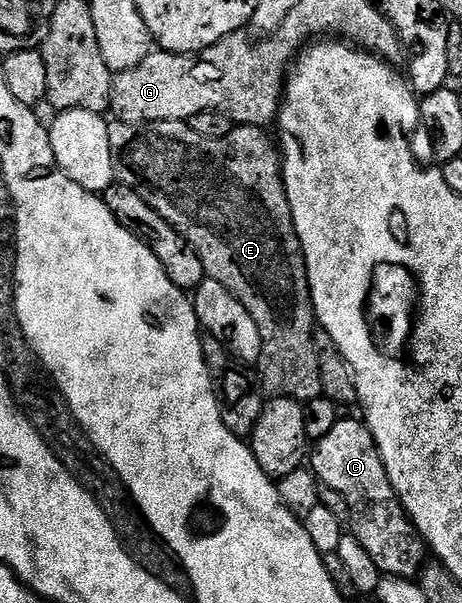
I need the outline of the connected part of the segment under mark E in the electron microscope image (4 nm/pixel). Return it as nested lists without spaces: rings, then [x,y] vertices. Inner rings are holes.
[[[157,120],[151,124],[111,123],[108,138],[112,146],[112,166],[114,167],[117,183],[136,190],[136,194],[140,194],[140,198],[144,198],[144,202],[148,202],[148,206],[152,206],[156,210],[156,214],[160,214],[160,218],[167,220],[194,247],[196,254],[200,254],[200,262],[204,262],[207,277],[220,282],[220,286],[228,286],[228,290],[244,306],[244,310],[248,310],[248,314],[252,314],[256,326],[260,326],[262,357],[258,359],[256,372],[260,377],[263,389],[271,397],[286,396],[289,400],[305,402],[315,400],[317,396],[323,395],[320,362],[318,361],[320,344],[314,341],[314,328],[316,332],[314,303],[310,297],[310,287],[306,277],[306,263],[300,246],[300,238],[296,234],[296,226],[292,218],[292,206],[288,202],[288,194],[282,177],[282,154],[279,145],[272,139],[271,133],[269,136],[266,132],[269,131],[249,126],[236,126],[224,138],[209,140],[200,134],[196,134],[196,130],[192,130],[187,121]]]

